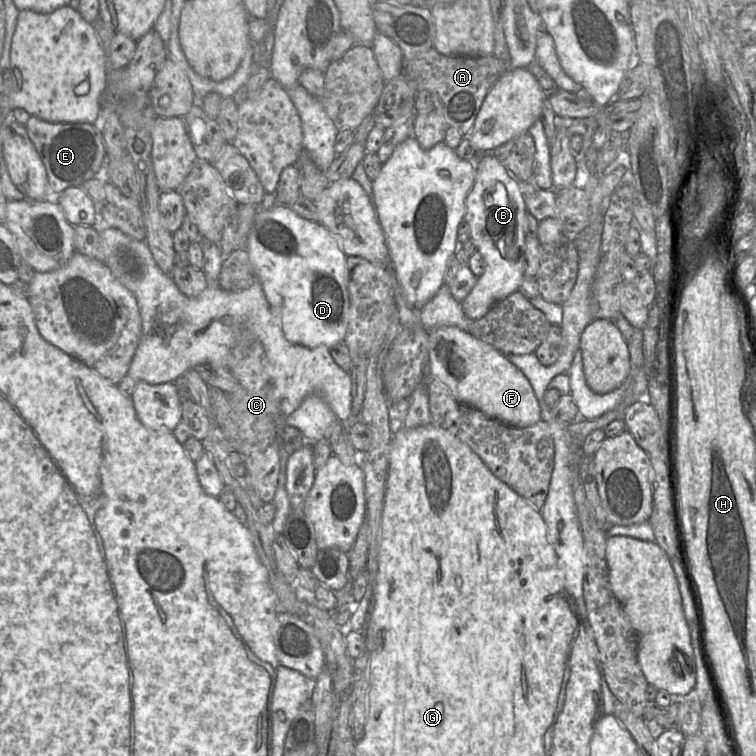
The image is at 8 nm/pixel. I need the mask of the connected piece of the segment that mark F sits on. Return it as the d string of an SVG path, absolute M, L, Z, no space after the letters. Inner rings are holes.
M455 326L431 330L428 337L428 377L443 382L458 402L517 428L541 420L541 409L529 381L507 356Z

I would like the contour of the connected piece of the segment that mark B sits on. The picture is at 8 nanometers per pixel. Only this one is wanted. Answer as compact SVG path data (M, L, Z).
M493 153L484 155L476 170L474 185L466 197L464 222L468 223L470 240L483 256L486 266L484 274L461 302L471 321L482 318L497 302L519 291L525 277L525 239L529 232L523 187L509 175Z

